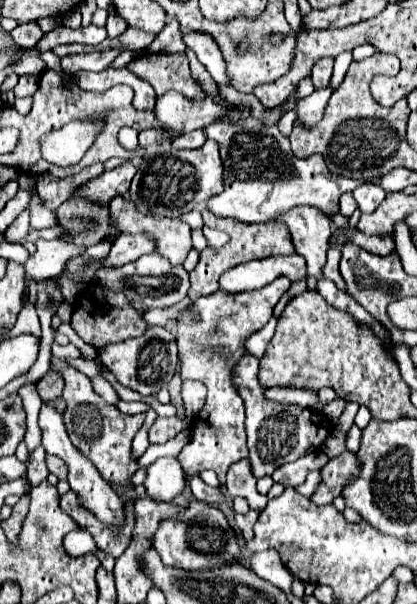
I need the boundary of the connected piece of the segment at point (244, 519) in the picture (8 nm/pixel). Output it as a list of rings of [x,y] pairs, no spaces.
[[[253,509],[249,513],[245,513],[245,515],[235,515],[237,529],[243,533],[245,541],[253,539],[253,525],[255,525],[255,519],[257,517],[259,517],[259,511],[253,511]]]

